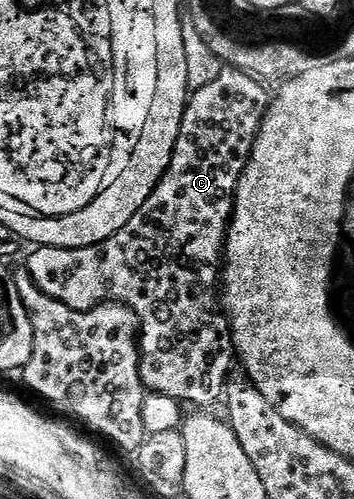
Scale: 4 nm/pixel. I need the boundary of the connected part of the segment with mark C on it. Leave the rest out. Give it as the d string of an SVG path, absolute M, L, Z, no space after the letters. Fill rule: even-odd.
M225 66L222 72L218 72L218 77L211 84L206 84L206 88L198 88L191 91L186 112L182 116L182 132L178 132L178 144L174 144L174 156L170 160L170 168L162 176L160 183L154 188L150 200L138 208L138 212L110 240L102 244L94 244L90 248L50 248L49 246L36 246L33 254L28 258L26 273L32 277L32 282L46 296L58 300L75 310L92 310L95 306L103 306L105 302L118 302L136 313L136 319L140 321L140 375L144 381L145 391L170 396L175 402L196 406L192 408L212 408L216 401L223 399L226 394L226 387L230 381L228 373L234 366L234 347L232 344L232 328L229 315L220 307L222 299L222 259L224 247L228 240L228 226L232 223L232 209L236 203L236 189L238 180L250 160L250 154L256 143L256 137L260 131L260 125L266 115L270 105L269 87L260 79L250 76L233 66Z

